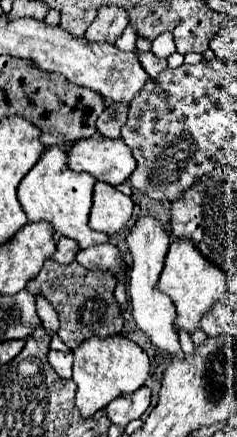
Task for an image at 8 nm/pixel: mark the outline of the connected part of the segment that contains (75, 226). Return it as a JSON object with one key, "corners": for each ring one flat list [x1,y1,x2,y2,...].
{"corners":[[60,145,46,147,38,163,18,185,18,201,30,221,48,221,56,233,80,243,82,249,108,243,106,233,96,233,88,227,88,213,92,207,92,189,96,179,90,173,76,173,68,167,68,151]]}

